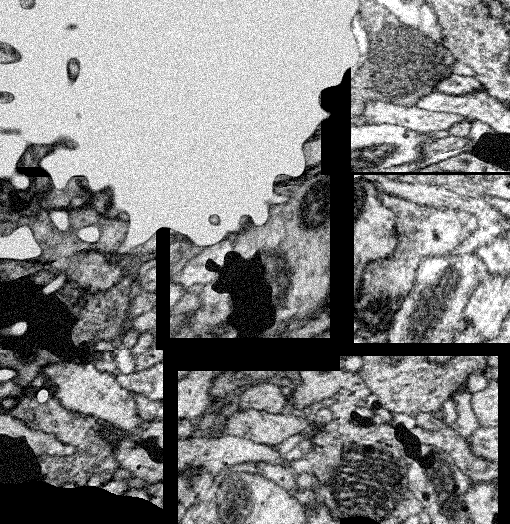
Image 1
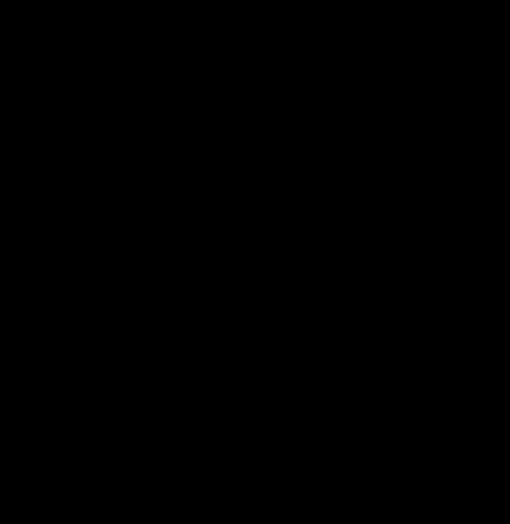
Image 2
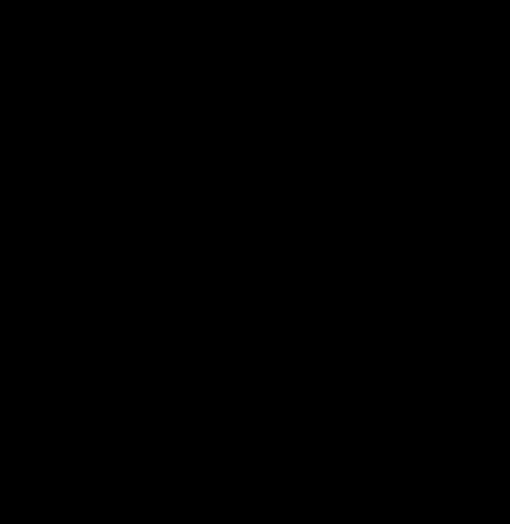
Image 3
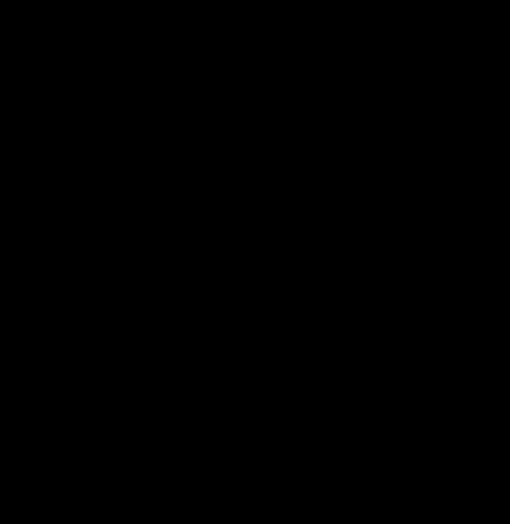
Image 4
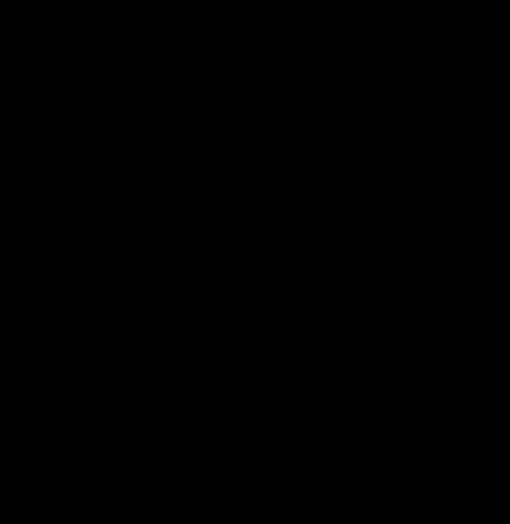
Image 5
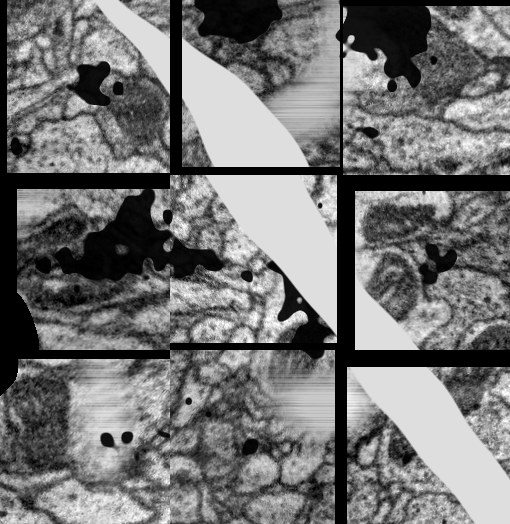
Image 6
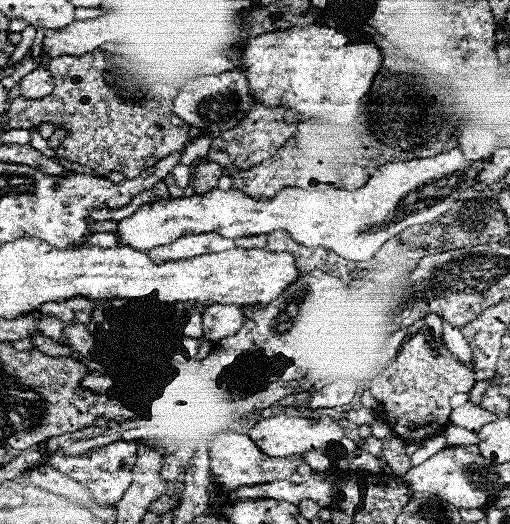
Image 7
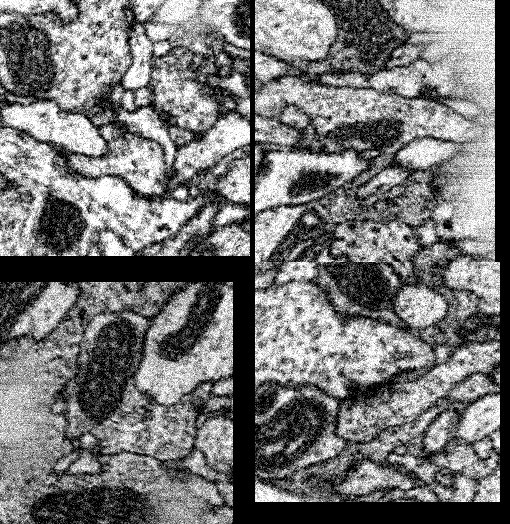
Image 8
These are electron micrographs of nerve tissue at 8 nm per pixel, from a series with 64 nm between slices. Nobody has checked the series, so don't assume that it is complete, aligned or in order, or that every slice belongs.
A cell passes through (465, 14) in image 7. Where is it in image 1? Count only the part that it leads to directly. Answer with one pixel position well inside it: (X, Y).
(482, 43)

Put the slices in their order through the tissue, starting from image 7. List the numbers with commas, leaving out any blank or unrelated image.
7, 1, 6, 8

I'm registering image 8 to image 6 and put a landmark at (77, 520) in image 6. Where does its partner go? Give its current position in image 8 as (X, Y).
(56, 139)

